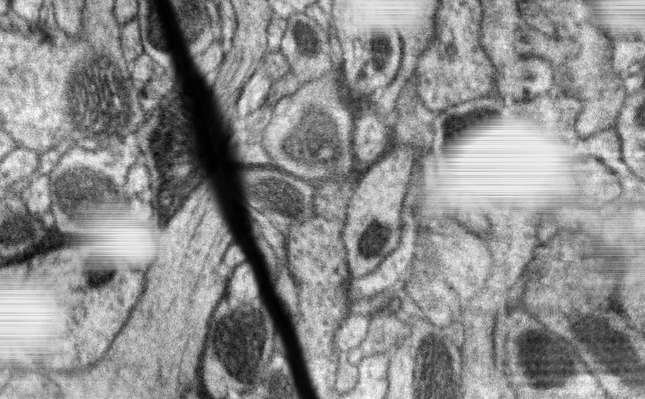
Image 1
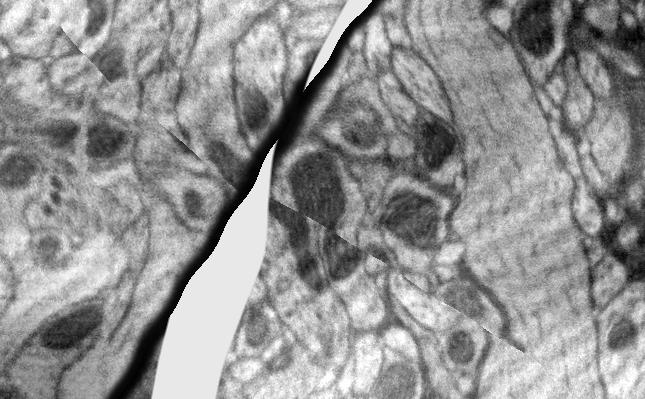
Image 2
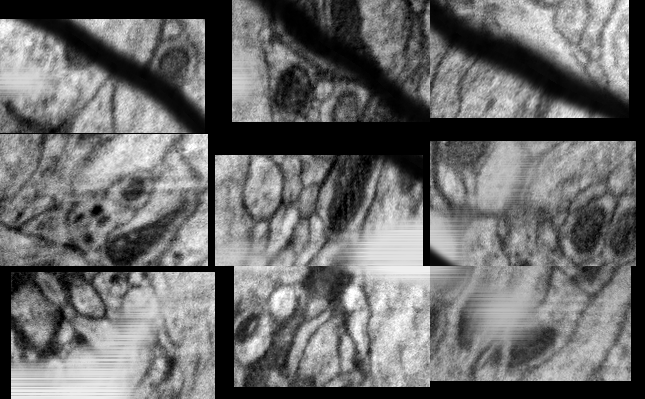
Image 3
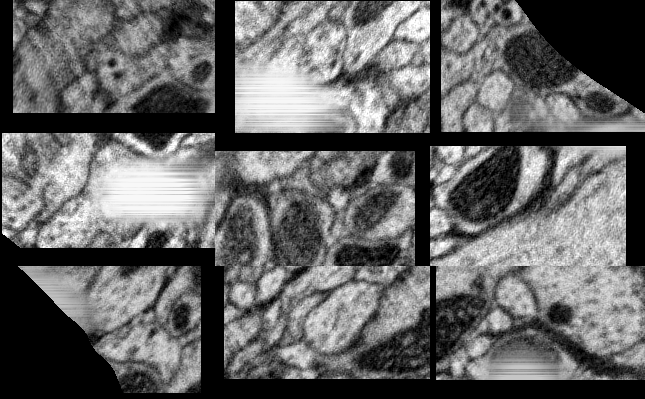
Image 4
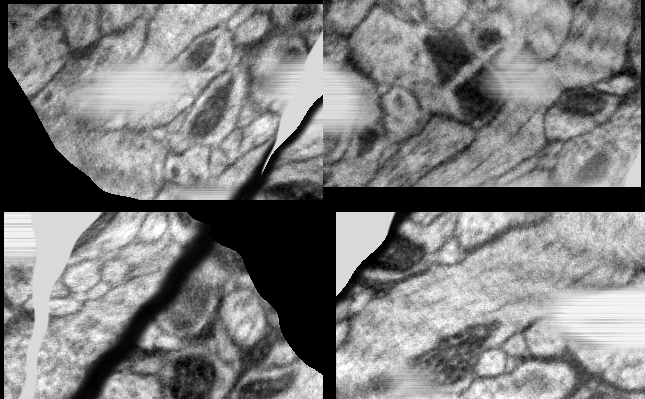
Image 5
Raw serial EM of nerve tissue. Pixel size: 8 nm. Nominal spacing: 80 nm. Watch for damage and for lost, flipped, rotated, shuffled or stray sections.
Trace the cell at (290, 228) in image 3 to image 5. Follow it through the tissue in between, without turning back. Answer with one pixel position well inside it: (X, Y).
(257, 132)

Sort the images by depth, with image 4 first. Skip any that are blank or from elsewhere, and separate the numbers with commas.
4, 1, 5, 2, 3

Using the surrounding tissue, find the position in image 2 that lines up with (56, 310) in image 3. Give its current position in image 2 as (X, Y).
(632, 73)

